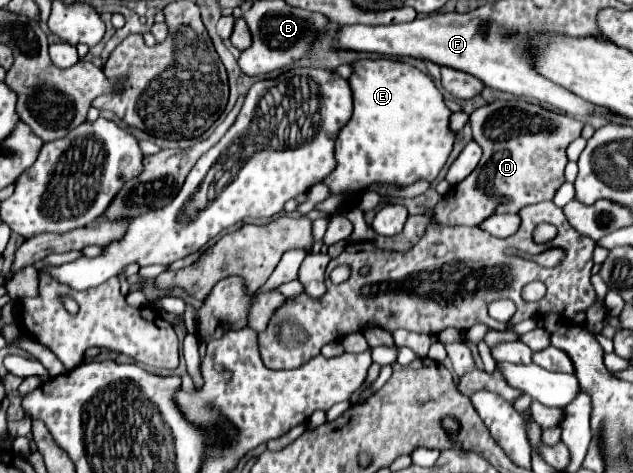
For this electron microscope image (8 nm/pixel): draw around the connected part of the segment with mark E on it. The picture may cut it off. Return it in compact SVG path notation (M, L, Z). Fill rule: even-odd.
M366 58L366 60L356 60L350 66L352 66L352 76L348 78L348 82L352 90L354 110L350 122L342 126L336 138L334 146L336 168L332 170L330 176L322 180L322 184L328 186L330 196L344 194L342 202L344 210L358 206L362 190L370 188L374 182L394 184L394 186L410 186L418 180L434 182L440 170L444 168L456 142L456 132L450 128L452 110L446 106L444 96L434 86L428 74L424 74L422 70L418 70L408 62L390 58L378 58L378 60Z

